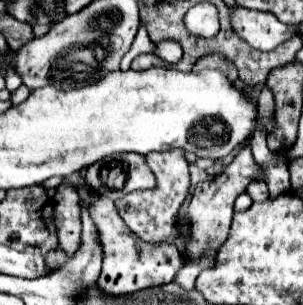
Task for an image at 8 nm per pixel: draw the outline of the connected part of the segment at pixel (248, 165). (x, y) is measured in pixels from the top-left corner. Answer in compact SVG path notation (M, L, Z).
M244 144L240 148L240 152L234 156L234 160L224 168L222 174L214 176L210 182L202 182L202 184L196 186L196 192L194 192L190 206L188 206L190 238L188 238L188 244L186 244L184 262L198 262L204 252L218 250L226 242L230 222L232 222L234 200L254 180L264 180L264 168L254 160L250 144Z

